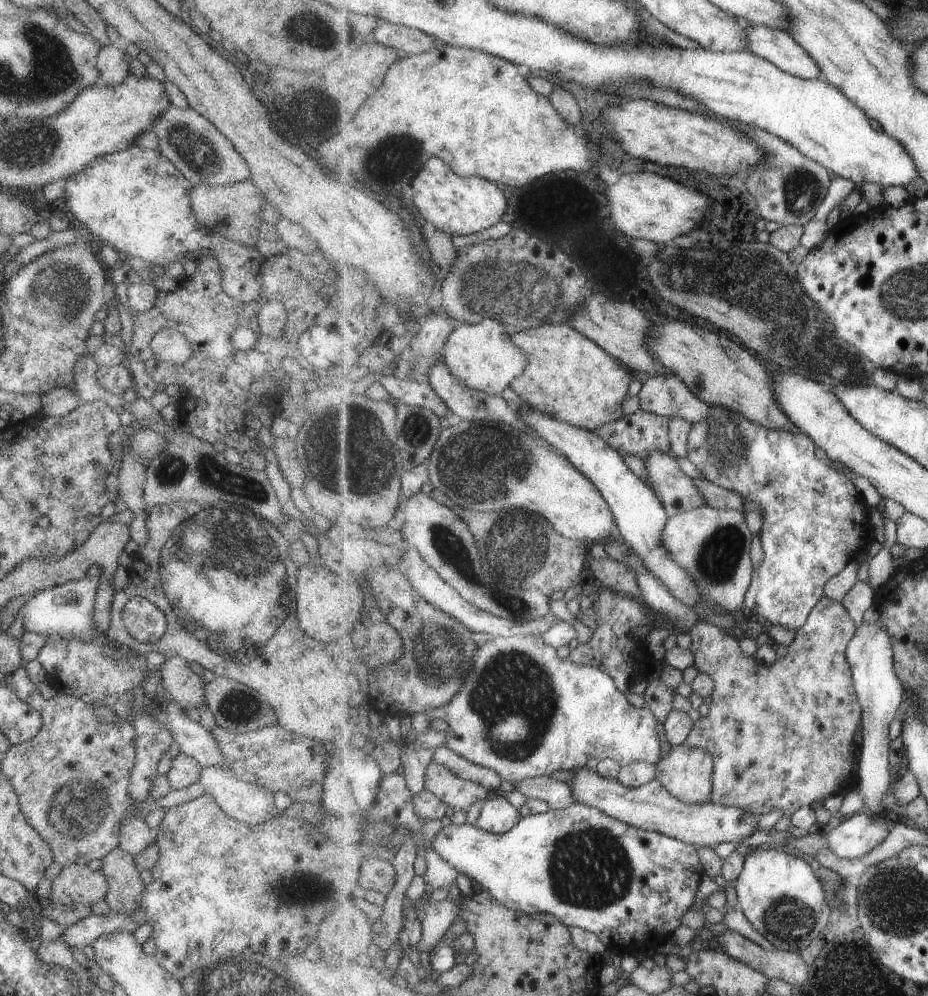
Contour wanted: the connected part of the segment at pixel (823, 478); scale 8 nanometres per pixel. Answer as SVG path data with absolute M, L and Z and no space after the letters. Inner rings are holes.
M711 405L708 418L692 426L688 448L689 460L696 466L699 466L699 469L706 474L706 478L709 481L730 489L731 491L739 492L742 496L746 497L746 512L758 508L763 510L763 526L759 534L759 542L761 543L761 548L764 553L764 559L760 566L754 570L754 581L746 597L745 611L753 612L753 614L759 617L760 621L767 619L773 625L780 625L787 629L792 629L795 632L799 631L806 625L811 612L825 597L825 586L827 582L837 574L840 574L847 567L847 564L856 558L858 551L860 552L864 548L867 548L875 537L875 531L869 526L869 506L867 506L862 499L862 494L859 494L857 486L855 486L845 474L842 474L835 467L824 462L824 460L819 460L819 456L815 454L815 450L817 450L818 447L808 435L805 435L803 432L787 433L783 430L763 429L751 423L745 416L729 408Z

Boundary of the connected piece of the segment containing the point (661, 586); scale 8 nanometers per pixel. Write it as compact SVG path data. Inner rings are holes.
M615 523L609 541L619 541L626 545L631 554L627 554L624 564L636 575L642 600L661 615L666 615L673 623L678 623L679 631L691 631L701 620L702 614L694 607L676 598L665 581L660 580L643 560L635 554L625 542L619 526Z

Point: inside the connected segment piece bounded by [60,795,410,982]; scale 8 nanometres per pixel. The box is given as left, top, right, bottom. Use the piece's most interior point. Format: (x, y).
(215, 893)

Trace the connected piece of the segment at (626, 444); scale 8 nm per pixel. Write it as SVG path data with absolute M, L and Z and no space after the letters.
M639 409L620 420L603 424L593 431L608 446L621 455L636 455L647 459L656 451L668 454L672 450L669 437L671 417L663 417Z

